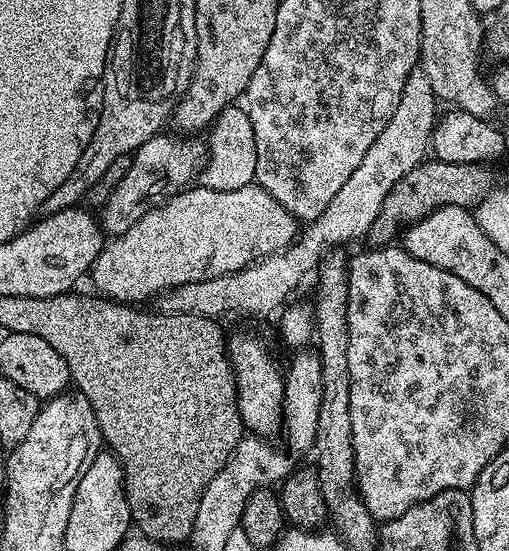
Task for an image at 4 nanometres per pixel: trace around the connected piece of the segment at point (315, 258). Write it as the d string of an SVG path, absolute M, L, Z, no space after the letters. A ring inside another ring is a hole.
M417 66L410 74L410 78L406 78L406 86L402 86L402 98L398 98L398 110L394 110L394 114L390 114L390 122L386 122L386 126L382 126L382 134L378 134L378 138L374 138L374 146L370 146L370 150L366 150L366 158L362 158L358 170L354 170L354 174L350 174L350 178L346 178L346 186L342 186L342 190L338 190L338 194L334 194L334 198L330 198L330 206L326 206L326 210L322 210L320 217L305 227L308 228L305 232L303 229L283 252L275 252L273 256L257 260L256 263L246 266L242 270L222 274L218 278L206 278L202 282L190 282L177 288L169 288L159 297L159 311L163 312L165 316L194 314L195 316L220 318L223 312L242 312L246 316L268 316L272 311L275 313L277 310L283 309L289 299L287 296L307 276L311 277L315 273L320 260L326 253L332 248L350 245L351 240L361 239L363 241L367 237L369 230L374 226L374 218L378 218L378 214L386 202L386 194L390 194L390 190L394 190L394 186L398 186L398 178L402 178L402 174L410 174L410 170L414 170L419 164L424 163L430 152L432 129L438 119L436 107L438 107L438 101L434 94L434 86L430 86L430 78L426 76L426 70L422 66Z

